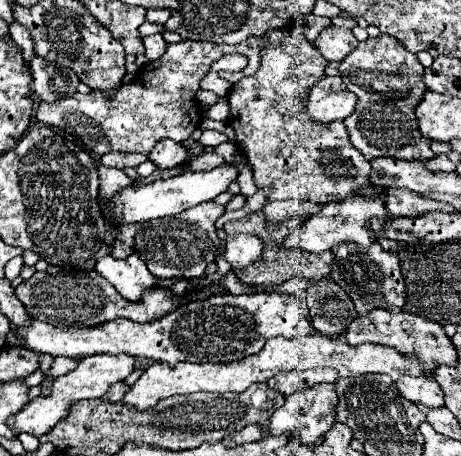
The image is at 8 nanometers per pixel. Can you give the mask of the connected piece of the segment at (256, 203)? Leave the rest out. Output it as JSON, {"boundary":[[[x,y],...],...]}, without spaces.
{"boundary":[[[258,188],[258,192],[254,194],[254,196],[250,196],[248,198],[248,202],[244,204],[244,208],[242,210],[238,210],[238,212],[226,212],[222,218],[219,218],[216,222],[216,230],[221,229],[226,222],[232,222],[232,220],[240,220],[240,218],[244,218],[244,216],[248,216],[248,214],[252,214],[252,212],[258,212],[262,206],[266,204],[266,194]]]}

